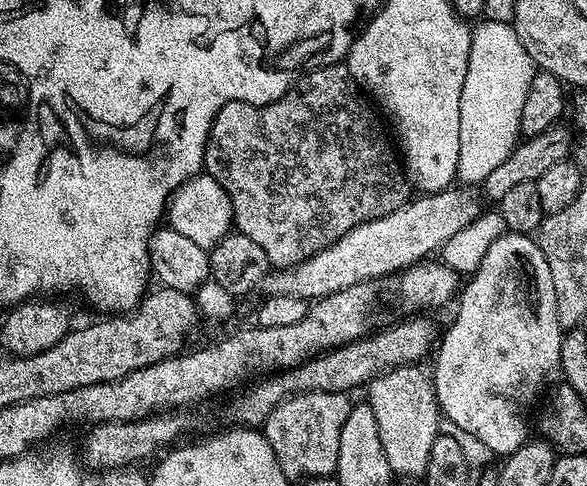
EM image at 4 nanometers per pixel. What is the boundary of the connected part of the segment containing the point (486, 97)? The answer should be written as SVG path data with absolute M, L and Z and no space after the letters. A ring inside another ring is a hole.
M487 19L478 23L470 34L468 74L464 74L464 90L460 94L457 179L466 186L485 182L488 174L507 160L519 143L520 110L524 110L524 97L536 71L533 58L520 46L520 38L516 38L513 23Z

